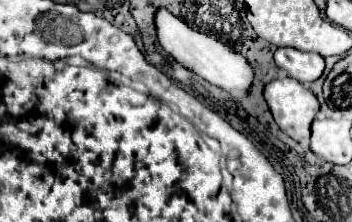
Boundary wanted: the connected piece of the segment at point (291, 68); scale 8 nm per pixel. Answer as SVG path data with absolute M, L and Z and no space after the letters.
M277 49L275 63L279 69L285 69L289 77L299 83L313 83L321 77L325 69L325 59L317 53L303 53L297 49Z

